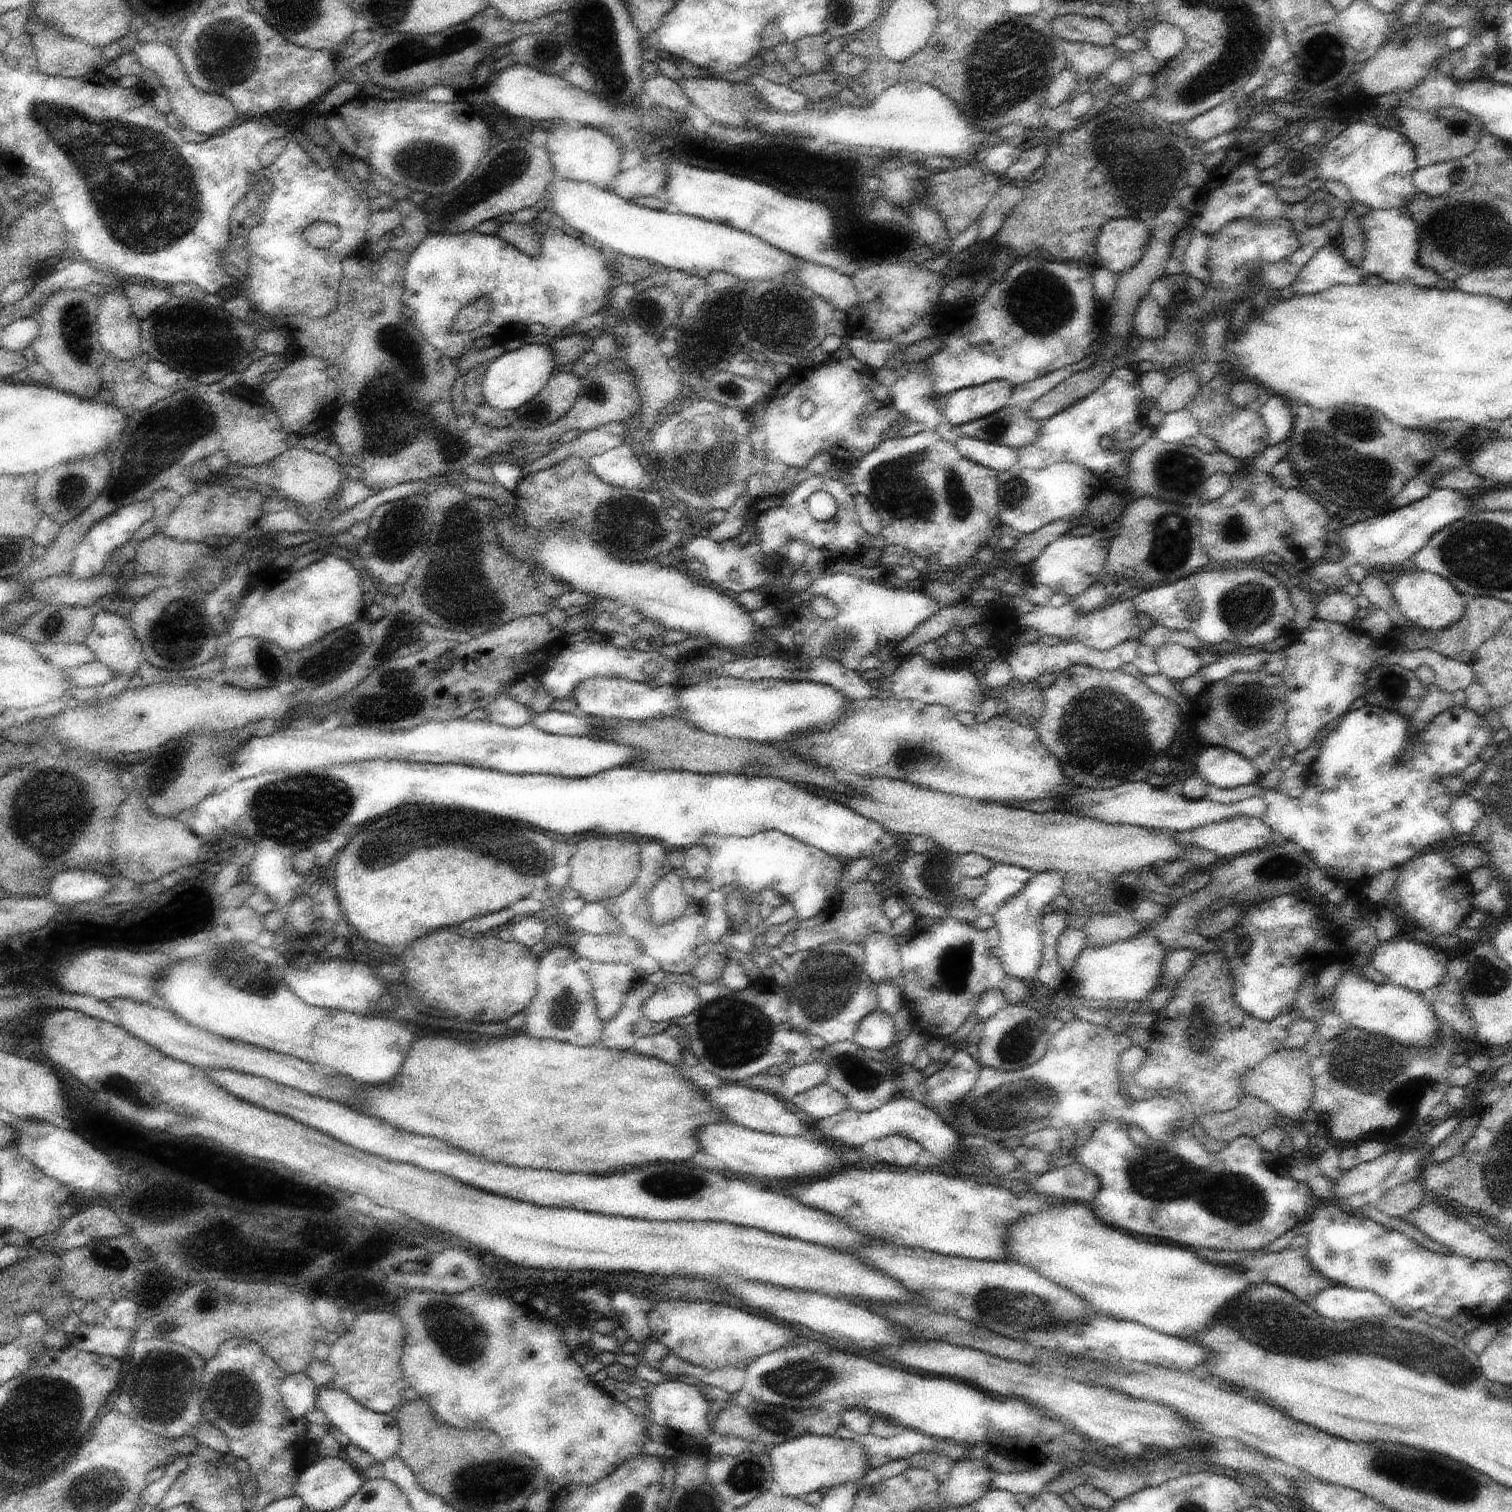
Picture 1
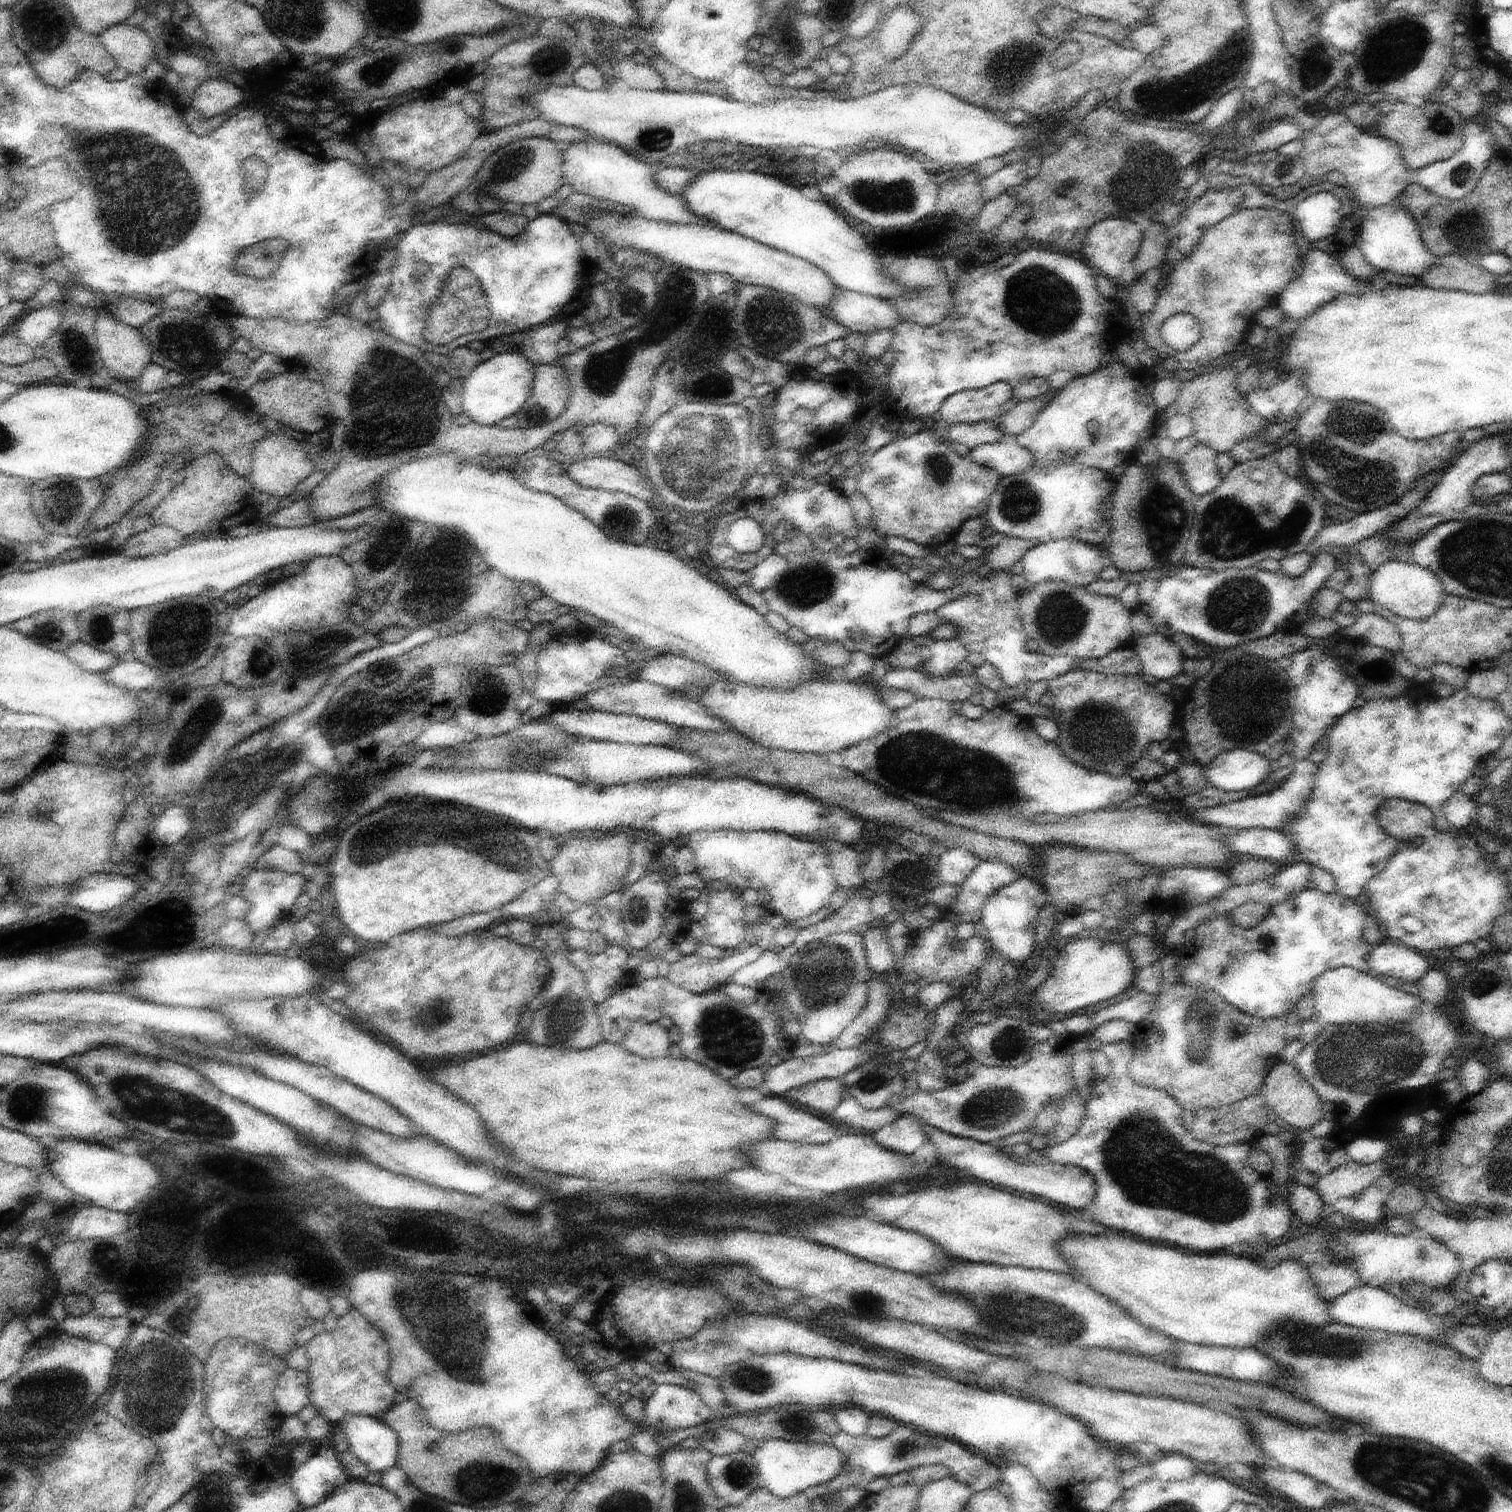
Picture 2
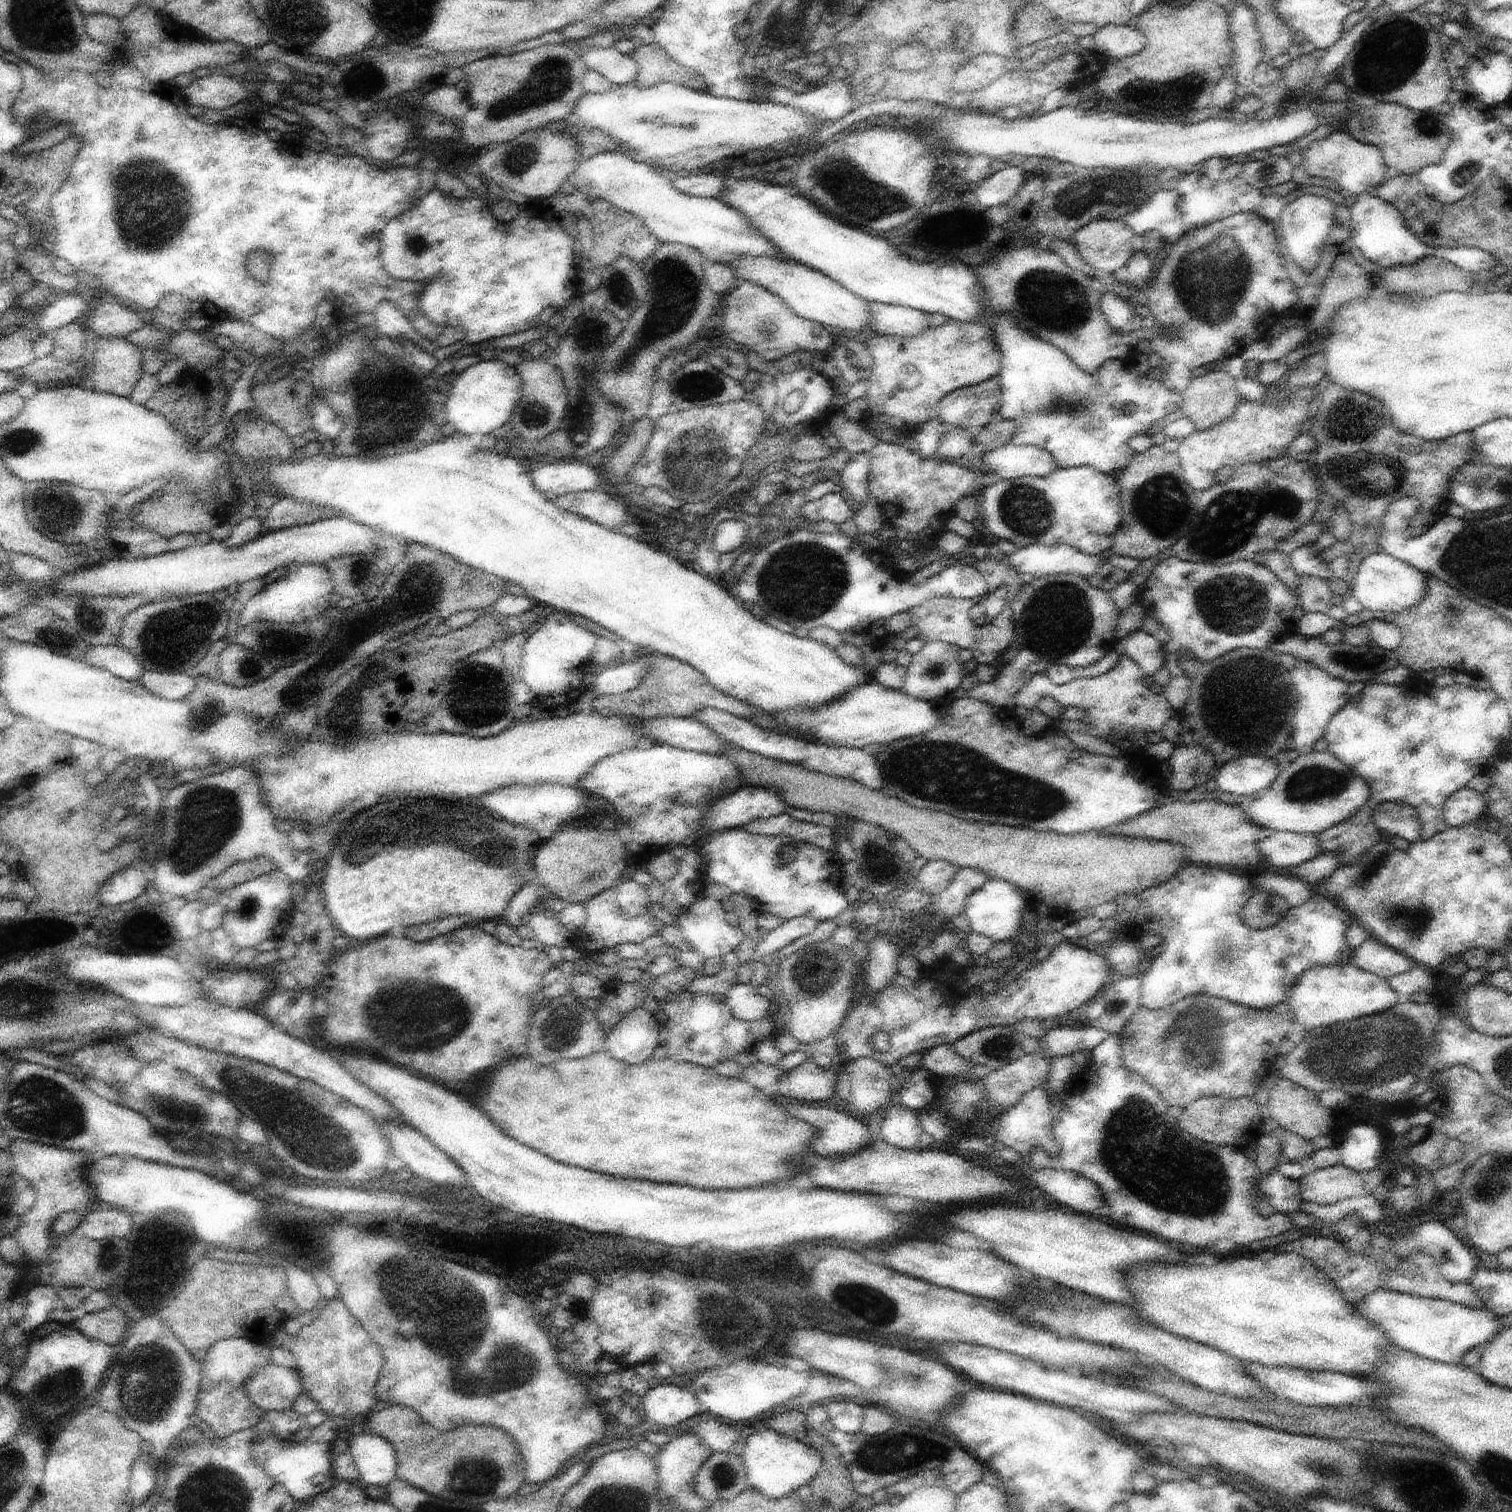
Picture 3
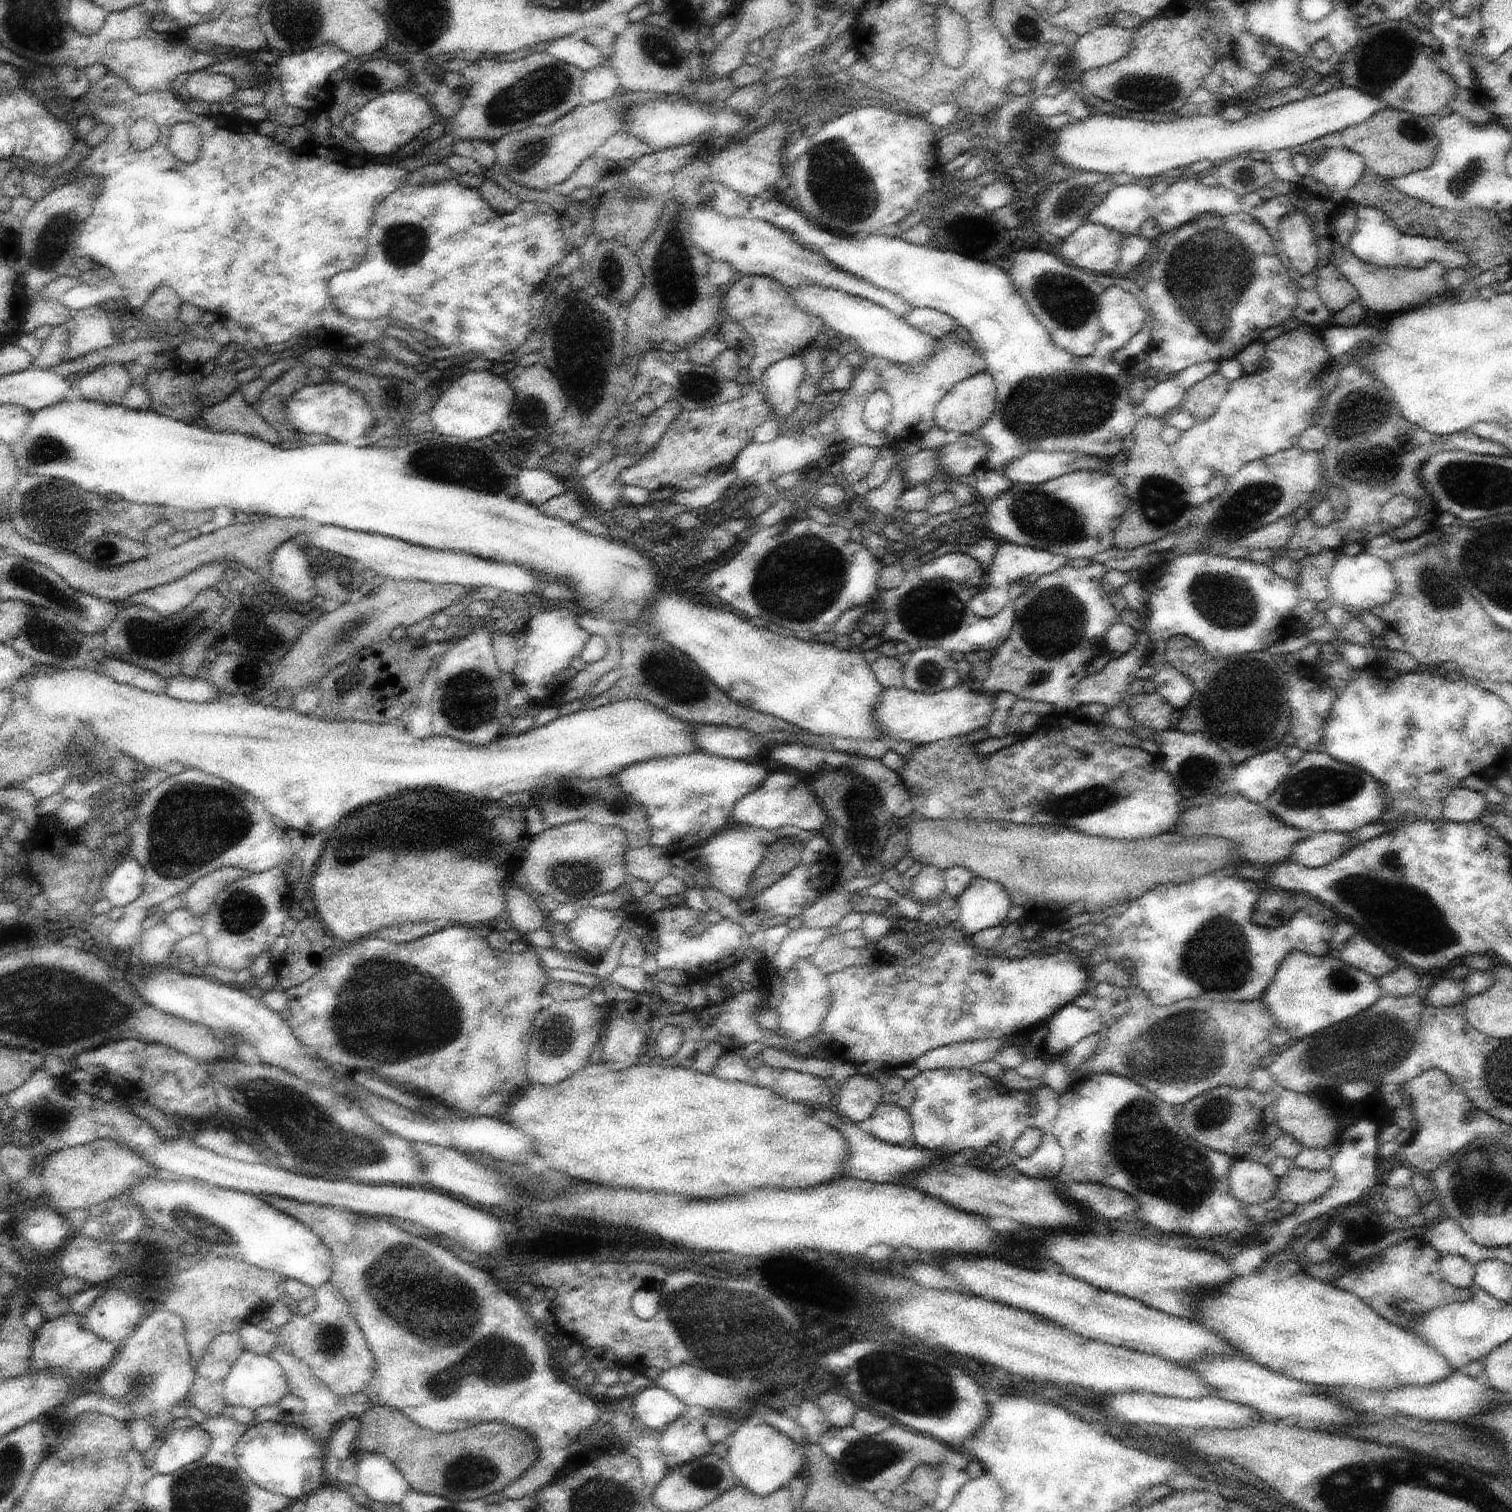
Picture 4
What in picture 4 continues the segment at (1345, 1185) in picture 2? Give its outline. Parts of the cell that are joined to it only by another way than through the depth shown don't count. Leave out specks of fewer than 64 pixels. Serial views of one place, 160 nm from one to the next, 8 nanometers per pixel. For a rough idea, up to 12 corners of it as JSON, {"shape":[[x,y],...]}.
{"shape":[[1295,1165],[1278,1177],[1276,1196],[1308,1204],[1328,1194],[1332,1167],[1313,1171]]}

